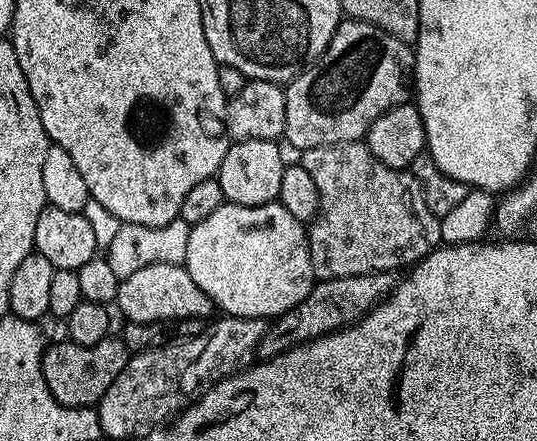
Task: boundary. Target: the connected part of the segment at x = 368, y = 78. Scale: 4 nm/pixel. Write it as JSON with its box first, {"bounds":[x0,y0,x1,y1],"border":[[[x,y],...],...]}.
{"bounds":[284,19,413,150],"border":[[[343,19],[321,56],[285,85],[284,140],[297,150],[361,141],[380,114],[407,103],[413,78],[411,45],[363,20]]]}

